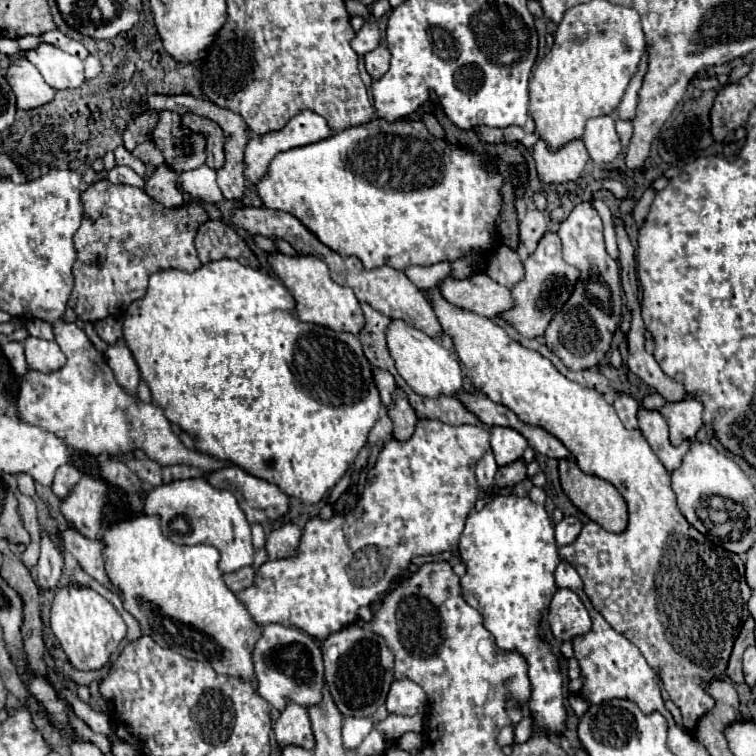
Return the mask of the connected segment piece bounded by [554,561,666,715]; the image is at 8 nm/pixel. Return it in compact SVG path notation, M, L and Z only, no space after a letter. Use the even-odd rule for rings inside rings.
M562 561L554 573L556 577L556 585L558 587L568 587L572 591L578 593L578 597L582 599L584 607L588 609L590 617L592 617L592 629L586 635L574 637L572 639L572 647L574 647L574 657L578 659L580 665L580 675L584 679L584 685L580 689L580 697L586 699L588 703L600 703L600 701L610 701L610 699L628 699L634 701L644 713L662 713L666 715L666 707L660 695L660 679L656 675L656 671L646 665L646 659L642 657L642 653L638 651L636 645L632 645L624 635L616 633L606 619L592 607L590 599L586 597L584 589L582 589L582 579L576 573L576 569Z

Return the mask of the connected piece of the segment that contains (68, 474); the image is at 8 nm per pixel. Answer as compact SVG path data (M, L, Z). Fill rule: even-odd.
M62 465L62 467L56 471L54 483L52 483L52 491L54 491L56 497L64 499L78 481L80 481L80 471L78 471L74 465Z

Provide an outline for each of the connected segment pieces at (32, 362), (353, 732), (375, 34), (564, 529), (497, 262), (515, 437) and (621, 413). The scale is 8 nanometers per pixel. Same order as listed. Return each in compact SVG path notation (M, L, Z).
M28 337L24 347L26 347L28 367L34 371L52 373L52 371L58 371L66 363L66 355L62 353L56 341Z
M344 717L342 723L342 743L348 751L354 751L362 739L372 731L370 717Z
M372 21L364 23L364 27L356 33L356 37L352 41L352 49L358 55L366 55L366 53L374 51L378 45L380 45L380 31L378 31L378 25Z
M564 517L558 525L556 525L556 543L562 545L570 545L576 541L578 533L582 529L582 523L578 517Z
M500 245L490 257L488 257L488 267L486 275L492 277L496 283L512 289L522 277L524 277L524 267L520 263L520 257L516 251L512 251L506 245Z
M492 427L490 429L490 445L496 463L510 465L510 461L518 461L524 455L524 449L528 447L528 441L514 429L510 427Z
M618 393L614 409L626 429L638 429L638 401L626 393Z

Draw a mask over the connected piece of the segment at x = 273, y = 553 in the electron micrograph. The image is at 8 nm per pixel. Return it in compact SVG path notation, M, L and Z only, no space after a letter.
M286 523L280 529L272 531L270 537L266 539L266 551L270 559L282 559L282 557L294 557L298 553L298 541L302 537L302 531Z

